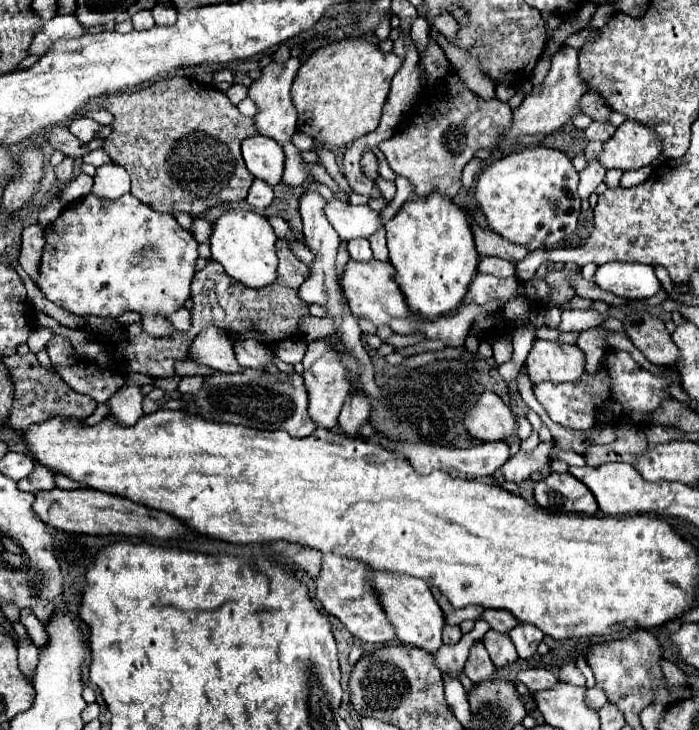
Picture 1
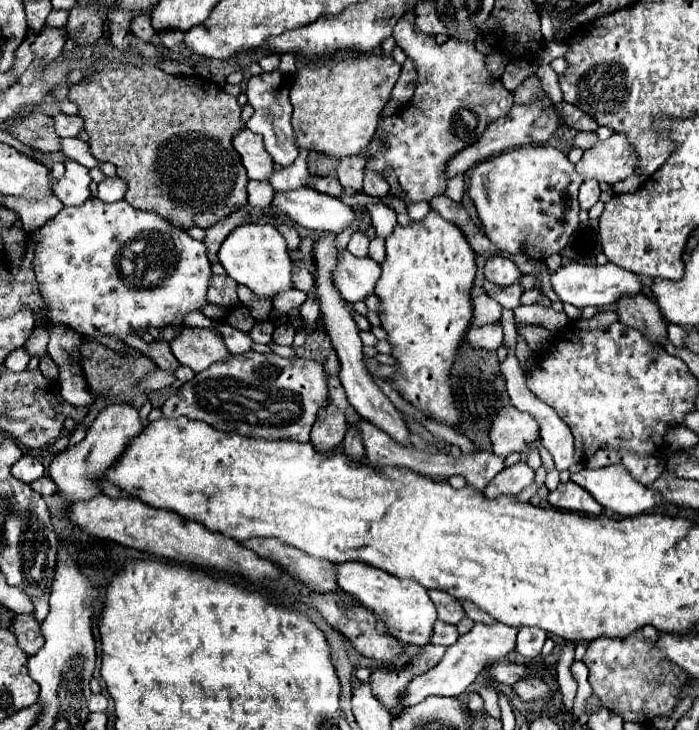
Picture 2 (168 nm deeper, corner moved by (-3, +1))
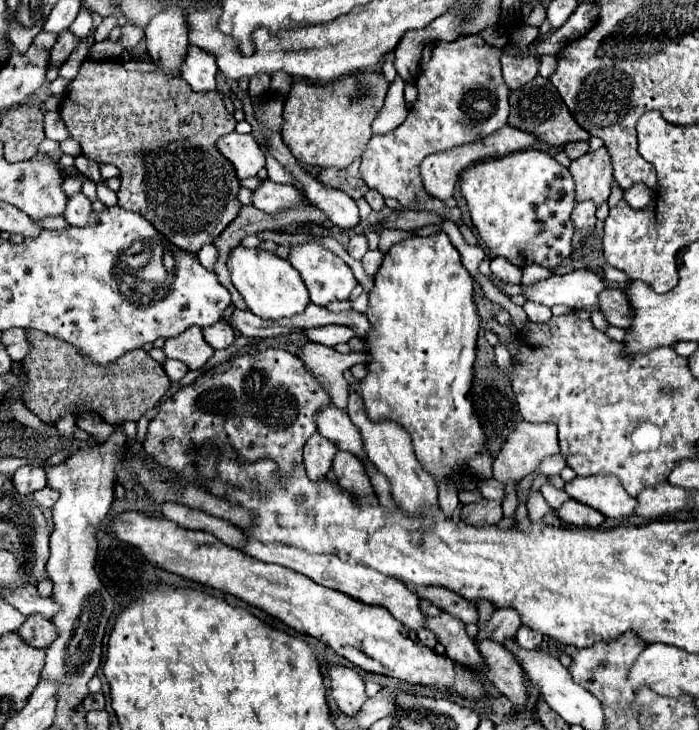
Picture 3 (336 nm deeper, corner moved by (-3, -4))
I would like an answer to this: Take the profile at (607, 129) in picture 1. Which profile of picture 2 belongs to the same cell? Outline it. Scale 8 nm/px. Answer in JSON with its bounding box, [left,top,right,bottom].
[574,133,598,149]

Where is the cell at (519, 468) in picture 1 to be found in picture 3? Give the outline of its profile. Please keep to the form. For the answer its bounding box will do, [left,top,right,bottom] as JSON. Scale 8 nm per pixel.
[462,500,502,526]

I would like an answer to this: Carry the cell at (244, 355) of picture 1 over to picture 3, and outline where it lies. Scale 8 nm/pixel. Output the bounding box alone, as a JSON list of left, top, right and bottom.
[204,320,234,350]

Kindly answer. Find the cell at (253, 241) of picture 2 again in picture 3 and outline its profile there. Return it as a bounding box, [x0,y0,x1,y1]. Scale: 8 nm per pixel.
[228,246,310,320]

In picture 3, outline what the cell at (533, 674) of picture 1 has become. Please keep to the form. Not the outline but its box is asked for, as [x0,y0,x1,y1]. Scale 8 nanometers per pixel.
[424,612,482,668]

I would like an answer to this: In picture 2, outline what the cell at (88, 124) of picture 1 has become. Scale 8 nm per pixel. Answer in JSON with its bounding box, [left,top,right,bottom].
[54,113,84,137]

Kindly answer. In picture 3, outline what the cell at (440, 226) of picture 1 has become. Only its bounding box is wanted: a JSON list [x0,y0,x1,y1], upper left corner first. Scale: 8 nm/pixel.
[360,232,486,482]

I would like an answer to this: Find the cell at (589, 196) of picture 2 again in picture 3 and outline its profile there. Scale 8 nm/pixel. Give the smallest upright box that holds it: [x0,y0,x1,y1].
[570,200,596,232]

